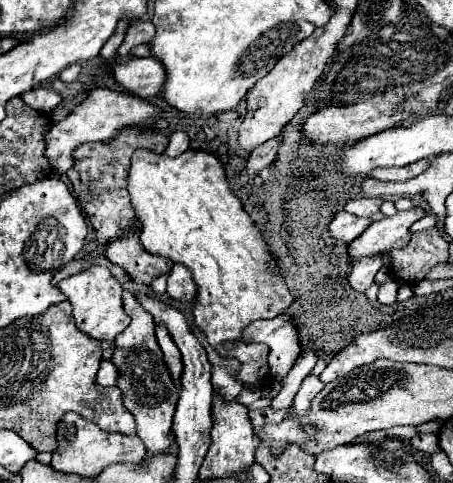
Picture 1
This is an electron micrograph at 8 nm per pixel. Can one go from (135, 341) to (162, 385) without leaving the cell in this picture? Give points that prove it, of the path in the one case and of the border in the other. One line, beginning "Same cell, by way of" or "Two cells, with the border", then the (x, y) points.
Same cell, by way of (147, 364)

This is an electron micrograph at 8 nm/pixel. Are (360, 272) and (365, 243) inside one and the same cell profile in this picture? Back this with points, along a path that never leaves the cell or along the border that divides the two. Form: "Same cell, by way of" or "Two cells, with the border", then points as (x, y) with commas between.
Two cells, with the border (350, 262), (366, 259), (372, 256), (382, 255)

